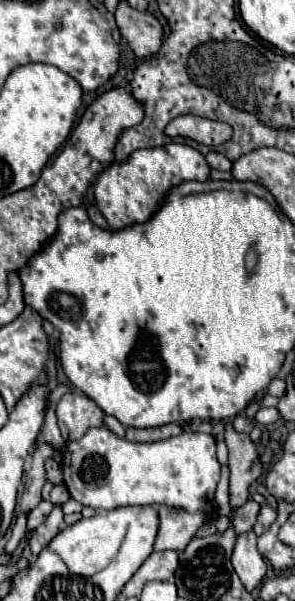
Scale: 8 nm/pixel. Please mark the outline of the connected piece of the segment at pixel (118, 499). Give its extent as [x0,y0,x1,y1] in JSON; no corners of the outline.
[62,427,220,511]

